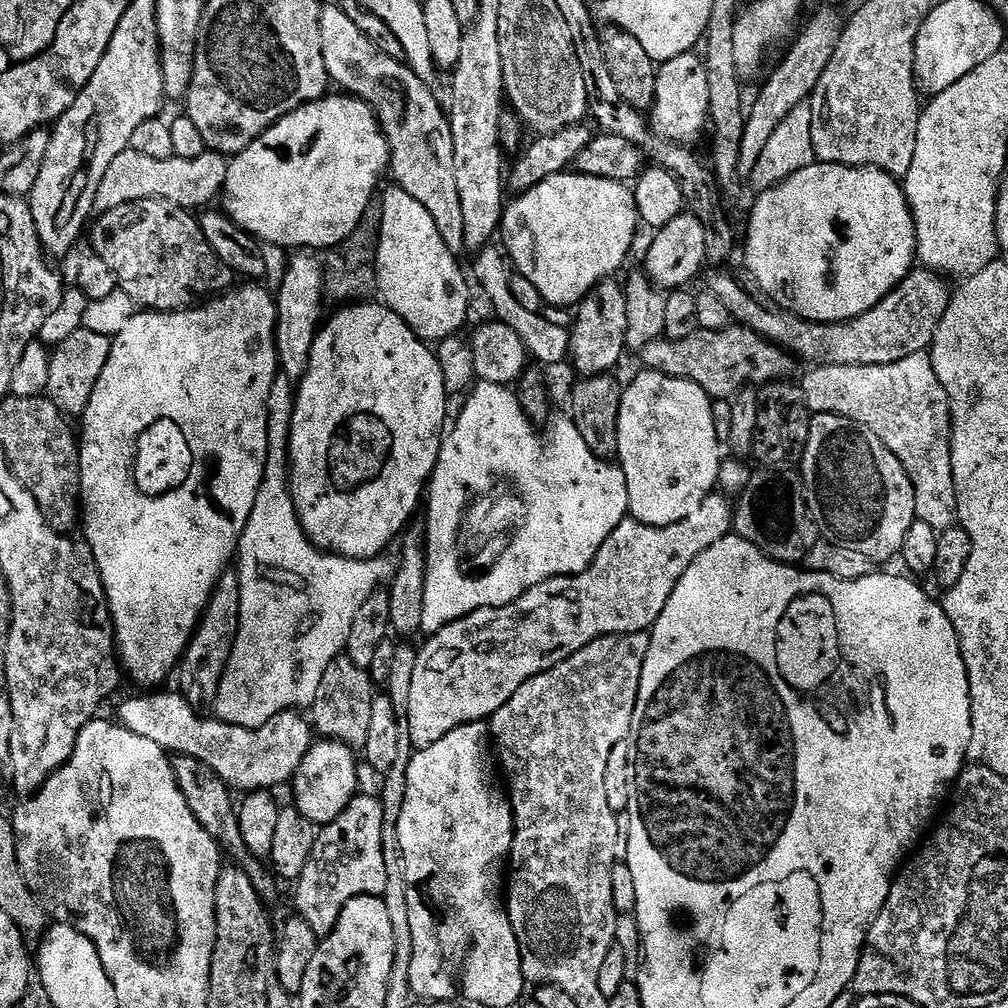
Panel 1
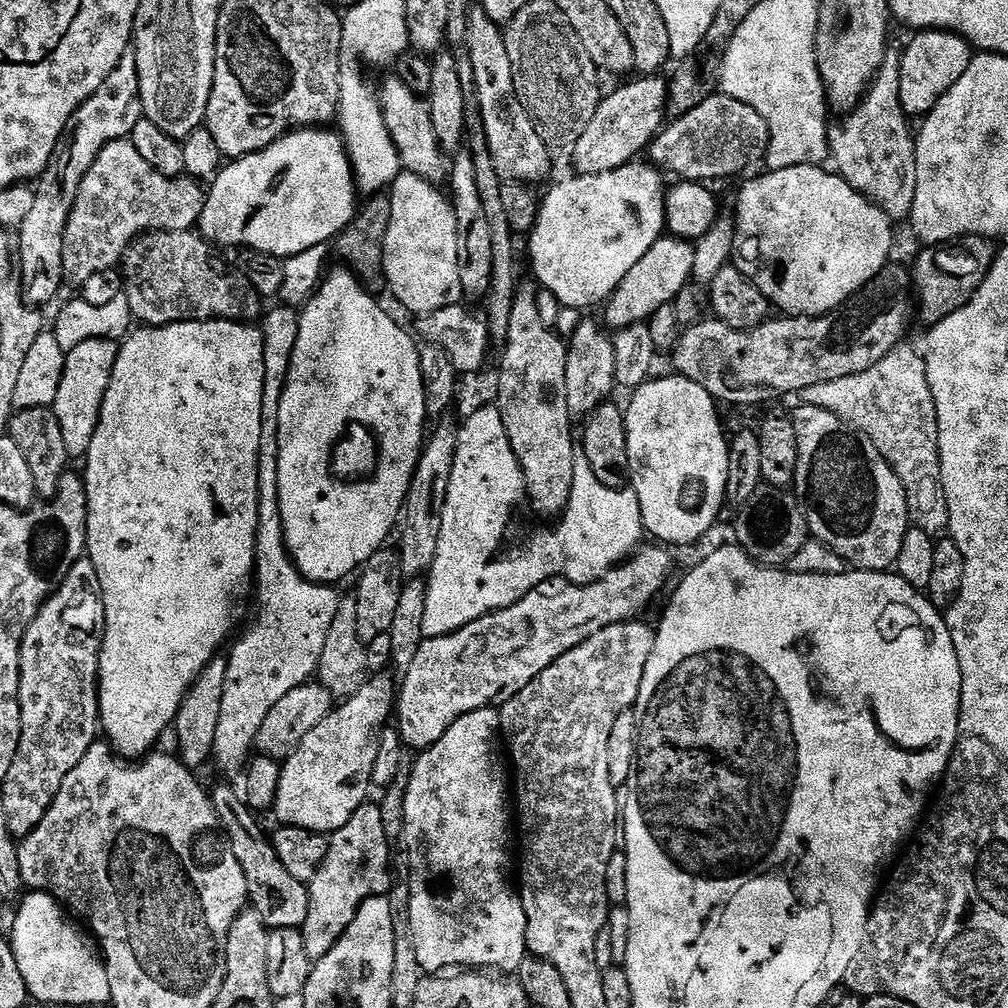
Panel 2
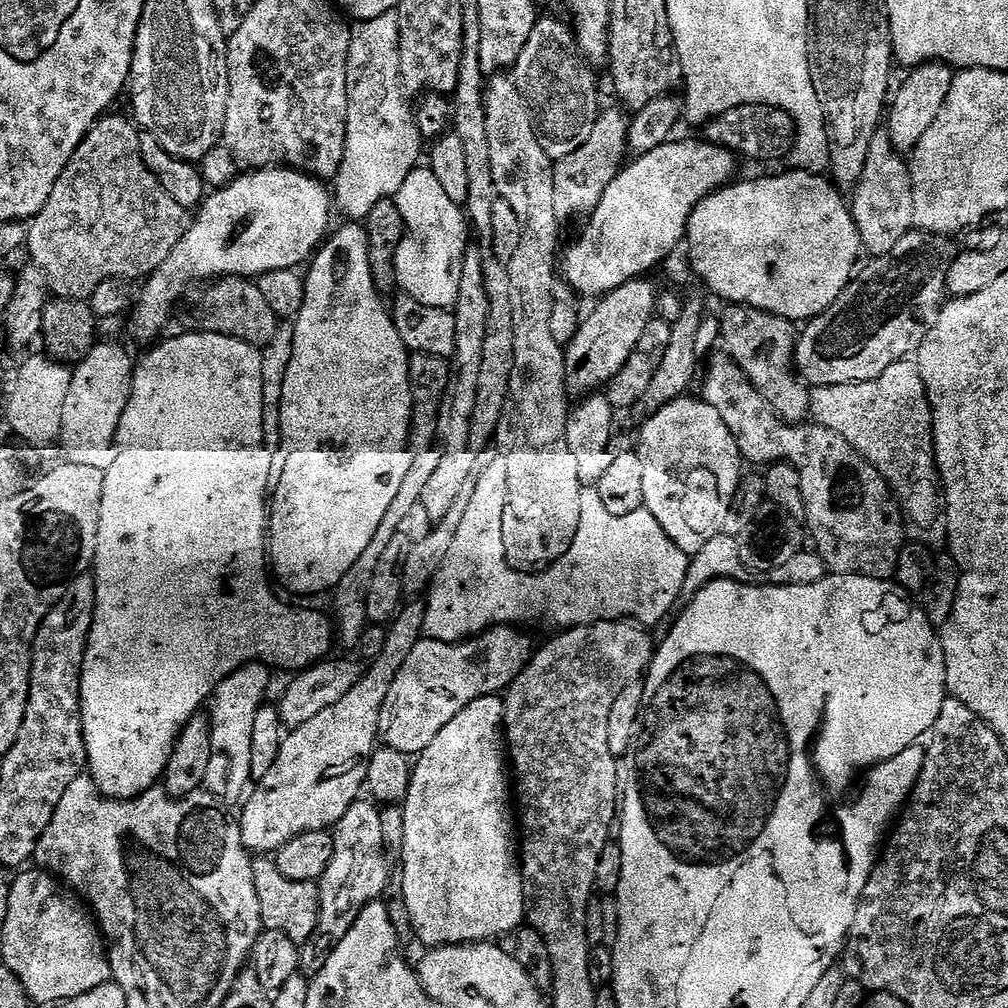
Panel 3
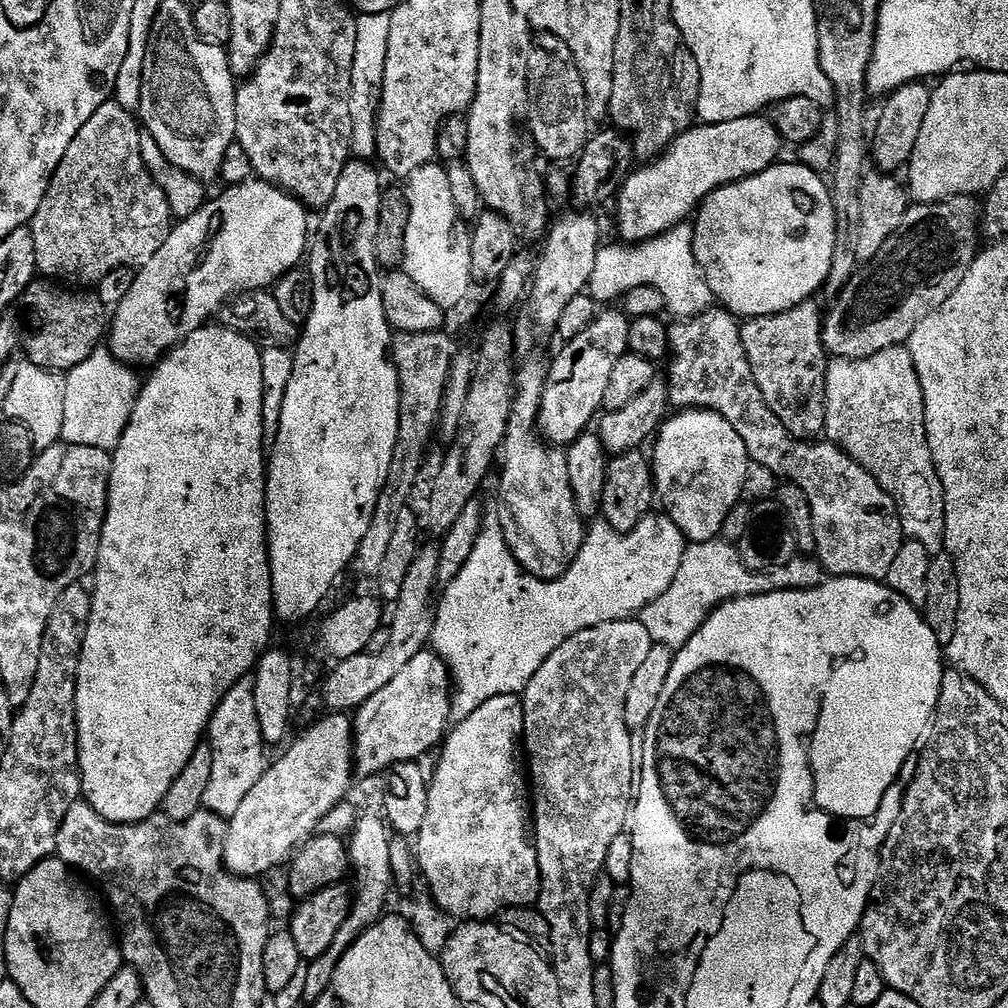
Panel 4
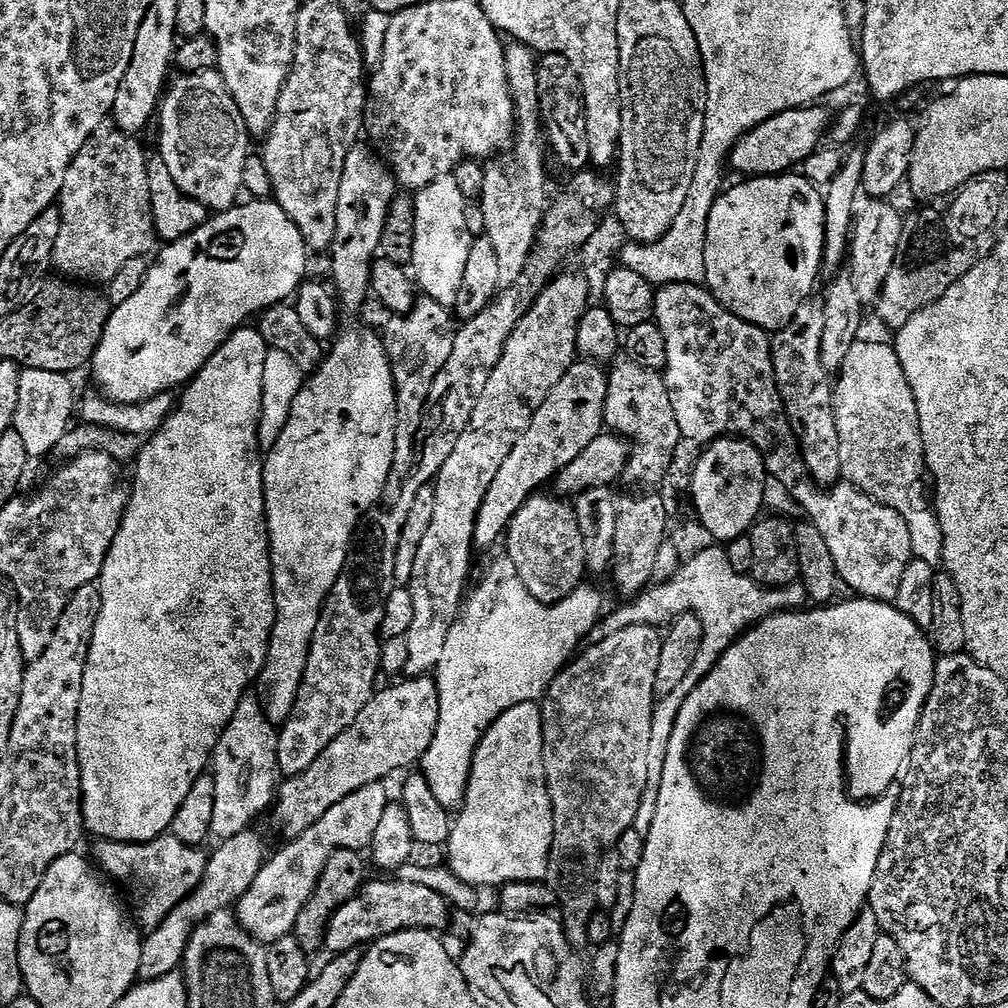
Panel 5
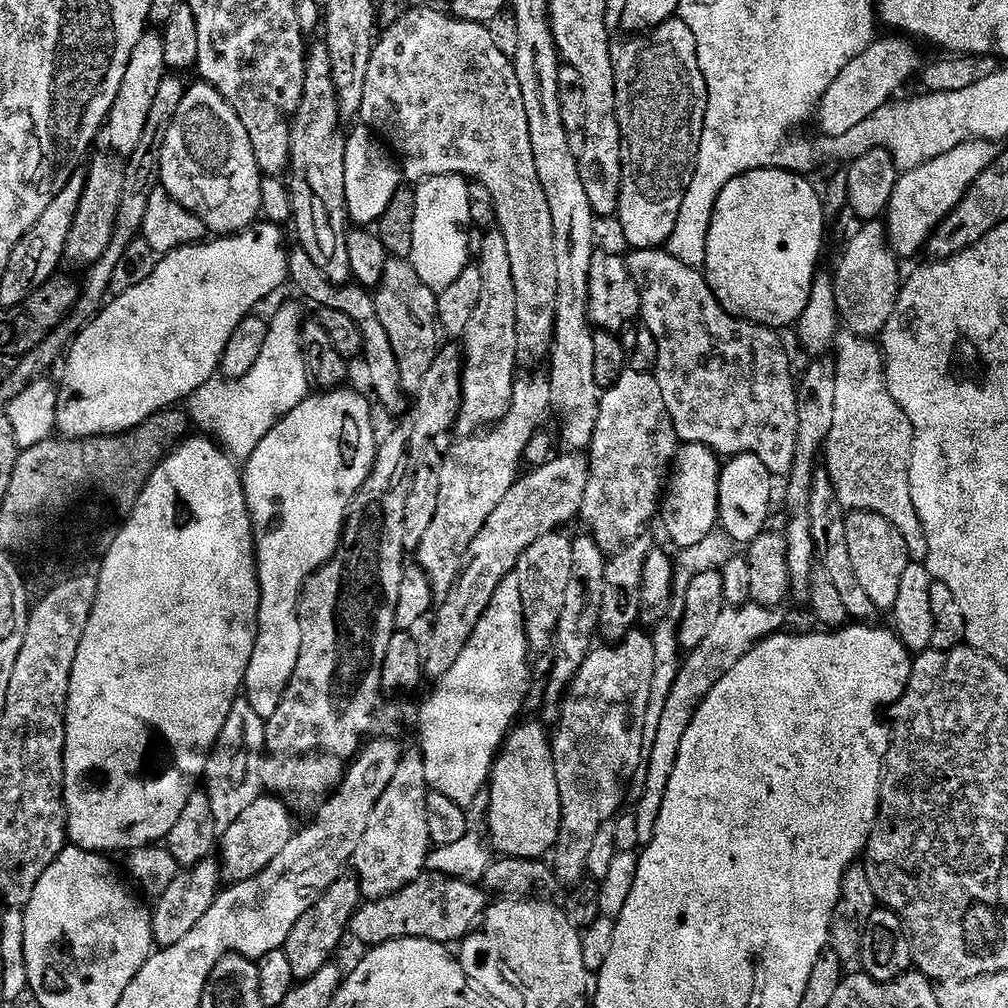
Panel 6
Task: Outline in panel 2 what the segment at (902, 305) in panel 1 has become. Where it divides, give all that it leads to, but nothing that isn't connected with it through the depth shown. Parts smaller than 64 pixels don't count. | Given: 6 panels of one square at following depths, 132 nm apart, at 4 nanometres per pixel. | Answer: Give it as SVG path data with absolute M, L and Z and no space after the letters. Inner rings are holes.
M966 236L959 242L937 247L933 256L928 252L931 251L924 250L920 256L920 273L914 276L914 296L918 301L919 319L921 316L925 325L931 326L970 302L978 286L982 286L984 276L992 269L997 249L979 236Z

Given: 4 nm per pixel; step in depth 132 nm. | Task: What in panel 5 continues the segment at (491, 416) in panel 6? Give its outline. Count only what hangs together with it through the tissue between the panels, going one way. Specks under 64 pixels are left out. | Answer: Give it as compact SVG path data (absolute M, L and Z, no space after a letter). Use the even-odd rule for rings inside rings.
M512 42L504 49L504 69L508 89L512 92L515 117L514 143L510 148L512 160L506 161L505 164L489 163L484 168L484 186L478 197L478 205L485 216L483 235L494 248L494 257L497 258L497 285L500 286L516 282L523 272L523 266L532 249L532 241L541 224L542 213L546 208L536 62L537 57L532 49L524 44Z

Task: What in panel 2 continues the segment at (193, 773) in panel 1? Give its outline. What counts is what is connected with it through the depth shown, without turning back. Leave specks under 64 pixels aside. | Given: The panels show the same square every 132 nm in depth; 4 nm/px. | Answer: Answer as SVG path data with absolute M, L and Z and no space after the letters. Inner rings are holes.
M220 784L211 789L212 805L220 820L221 829L232 848L234 858L238 858L238 866L242 866L242 874L246 874L248 899L251 911L260 915L262 922L271 930L274 928L303 929L308 913L308 885L298 882L286 871L286 866L278 862L278 854L274 850L271 839L260 829L257 817L247 803L232 788Z

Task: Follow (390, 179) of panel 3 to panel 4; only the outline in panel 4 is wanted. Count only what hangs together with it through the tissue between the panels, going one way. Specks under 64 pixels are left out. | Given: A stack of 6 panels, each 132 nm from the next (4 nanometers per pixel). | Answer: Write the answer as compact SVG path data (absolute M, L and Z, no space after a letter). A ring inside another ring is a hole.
M390 15L356 16L354 66L350 74L350 122L352 123L352 156L368 162L376 156L376 123L382 102L382 78L386 78L386 49L390 46Z

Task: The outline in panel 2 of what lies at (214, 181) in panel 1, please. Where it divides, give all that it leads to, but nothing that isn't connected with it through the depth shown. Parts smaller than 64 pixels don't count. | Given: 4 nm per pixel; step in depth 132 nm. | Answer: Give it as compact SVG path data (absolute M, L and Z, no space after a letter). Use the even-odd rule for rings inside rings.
M131 139L111 140L94 158L94 166L78 186L74 198L74 206L70 210L70 218L66 222L64 231L64 245L62 246L62 266L64 278L76 290L83 289L85 282L98 270L116 268L124 259L124 252L136 241L137 236L146 232L183 232L195 229L200 222L200 215L204 209L205 189L195 179L173 178L158 174L134 150Z

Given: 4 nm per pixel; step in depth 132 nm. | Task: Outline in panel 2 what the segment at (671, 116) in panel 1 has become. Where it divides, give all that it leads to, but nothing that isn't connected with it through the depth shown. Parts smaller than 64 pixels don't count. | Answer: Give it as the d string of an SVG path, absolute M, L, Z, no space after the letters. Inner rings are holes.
M644 74L639 78L641 80L632 80L629 79L627 82L629 84L624 84L621 88L616 88L612 93L605 95L603 99L601 99L600 105L598 106L598 110L594 114L594 118L590 118L590 126L586 126L586 130L582 130L582 138L578 138L578 142L572 145L570 149L570 155L572 155L572 164L576 167L575 171L580 174L591 174L593 172L612 172L616 168L621 168L624 164L631 164L633 161L637 159L636 156L640 151L642 153L649 147L653 140L661 133L662 125L666 120L666 103L668 101L668 80L660 74Z

